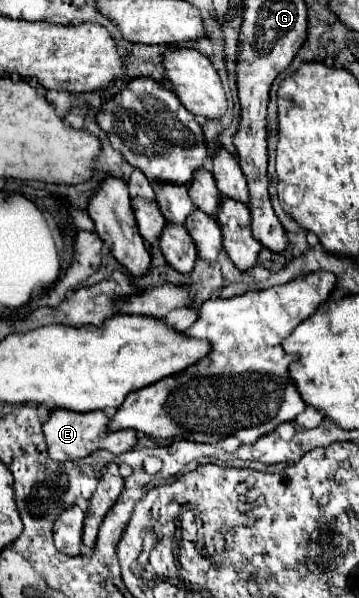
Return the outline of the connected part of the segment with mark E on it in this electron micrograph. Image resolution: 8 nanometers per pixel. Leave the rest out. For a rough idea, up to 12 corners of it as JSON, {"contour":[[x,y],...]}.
{"contour":[[54,409],[44,423],[54,461],[130,451],[136,431],[108,431],[102,411]]}

